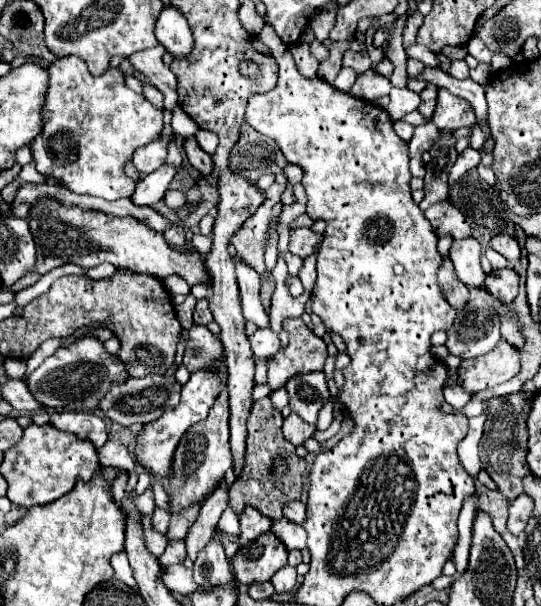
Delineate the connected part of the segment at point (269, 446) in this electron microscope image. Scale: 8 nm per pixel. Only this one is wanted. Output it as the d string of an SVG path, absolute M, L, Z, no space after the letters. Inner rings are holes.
M262 398L254 402L254 408L248 418L248 440L246 440L246 466L240 474L240 480L232 484L230 488L230 504L234 506L234 512L242 512L244 506L258 508L268 518L282 518L284 504L290 500L299 500L302 491L302 474L306 468L306 462L294 454L294 446L284 440L282 432L282 416L278 410L272 408L270 398ZM280 456L286 462L286 474L276 476L274 470L274 458Z

